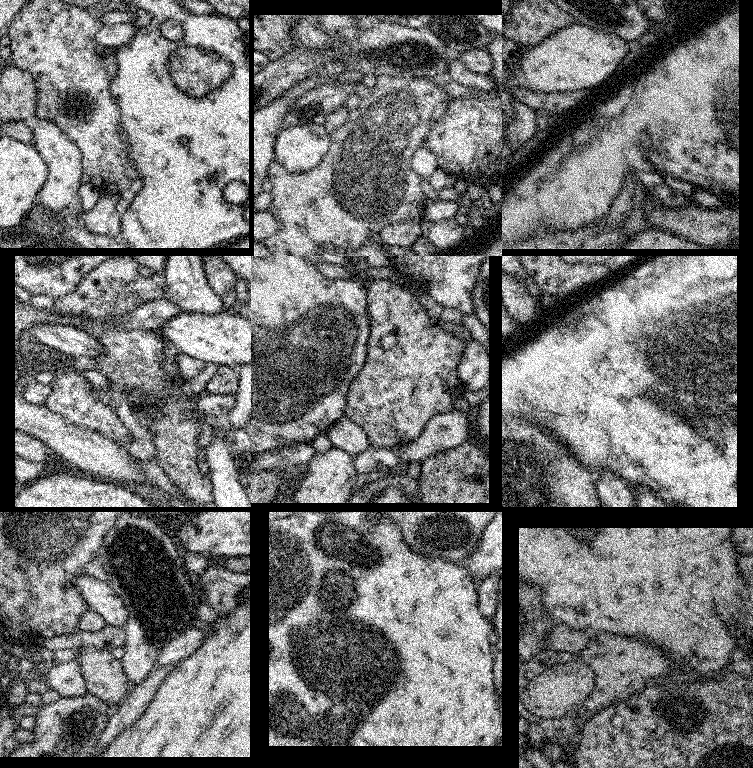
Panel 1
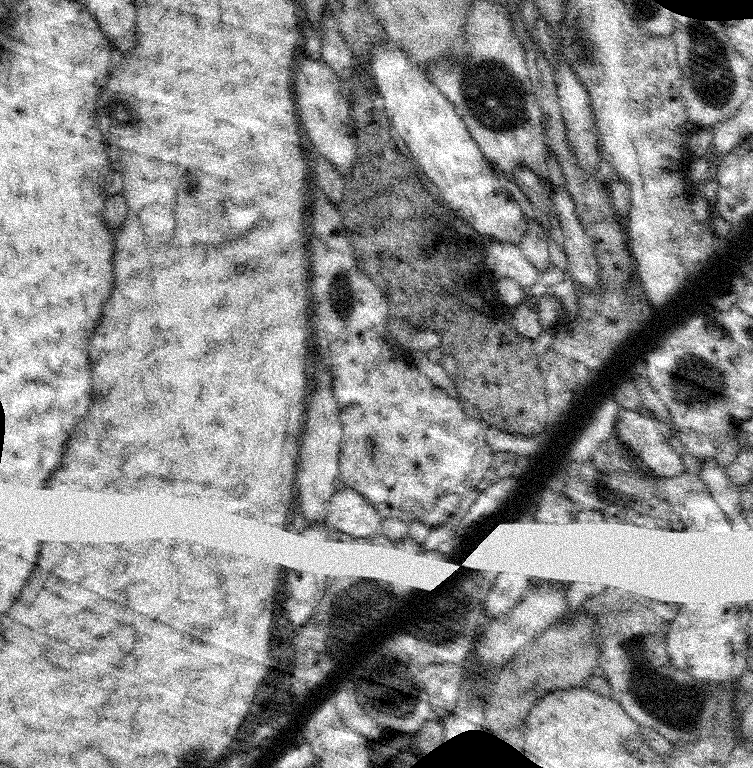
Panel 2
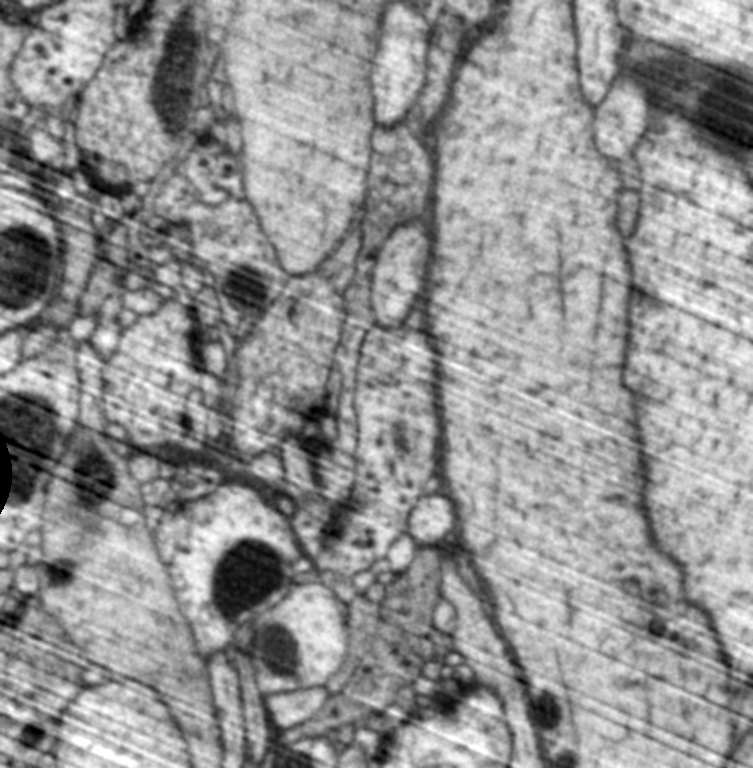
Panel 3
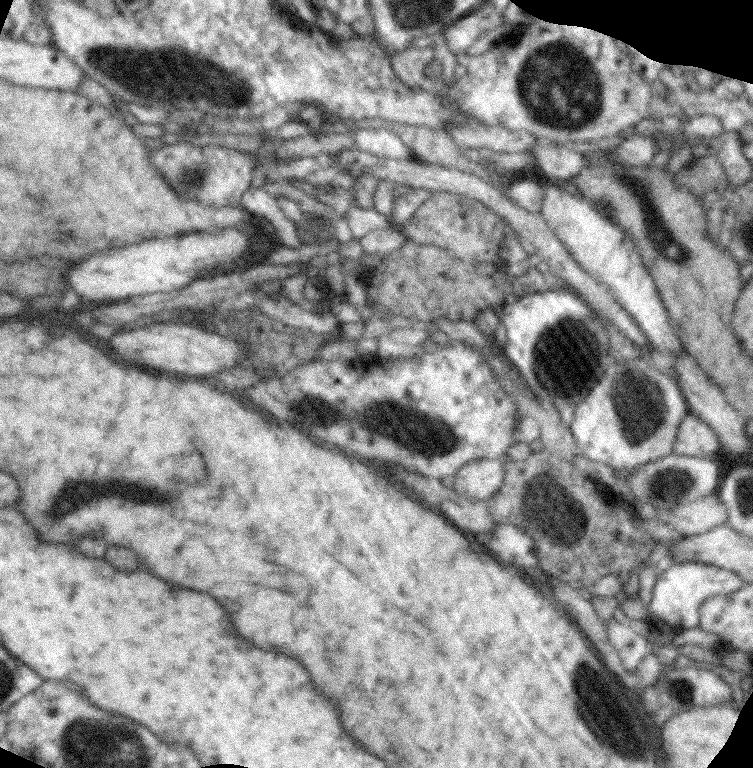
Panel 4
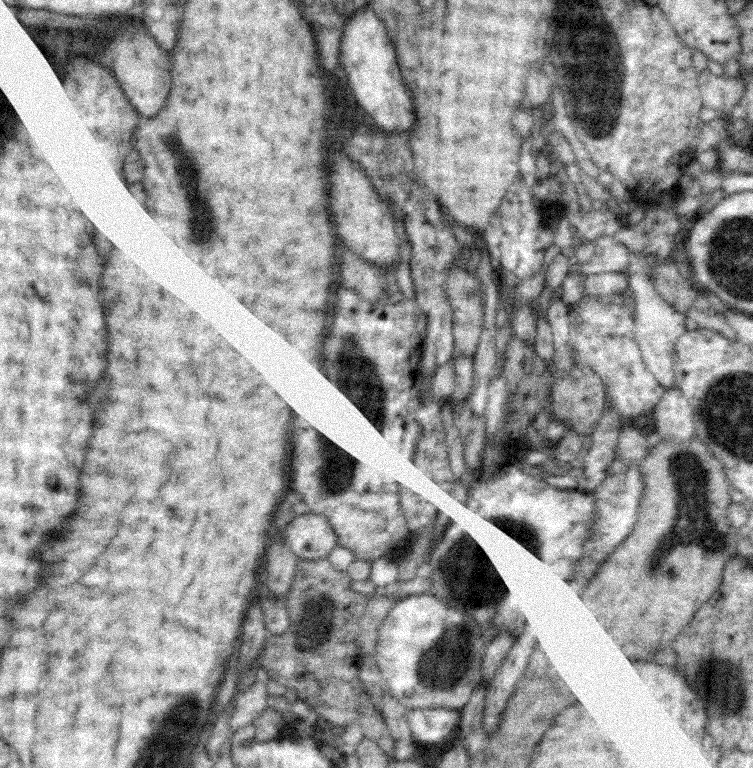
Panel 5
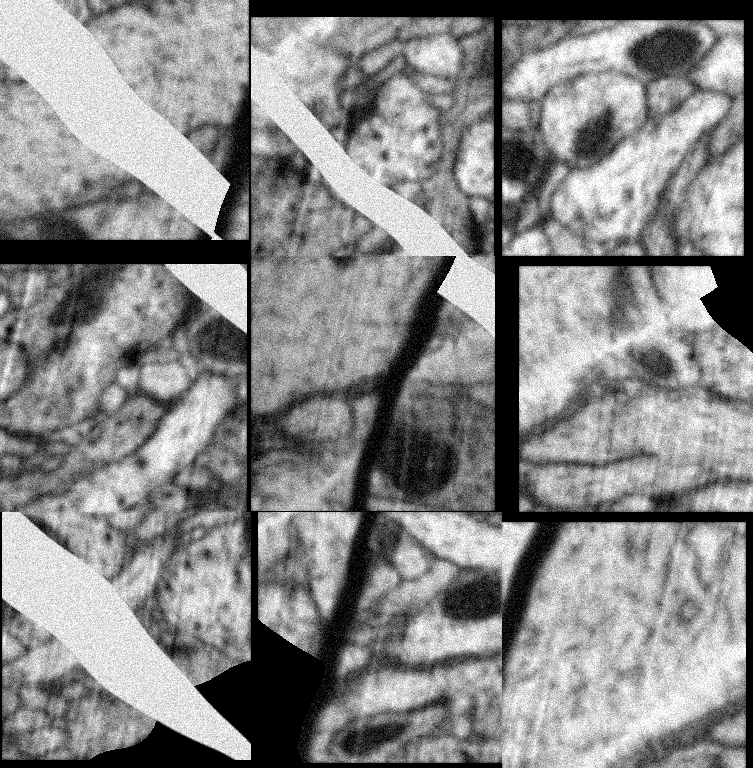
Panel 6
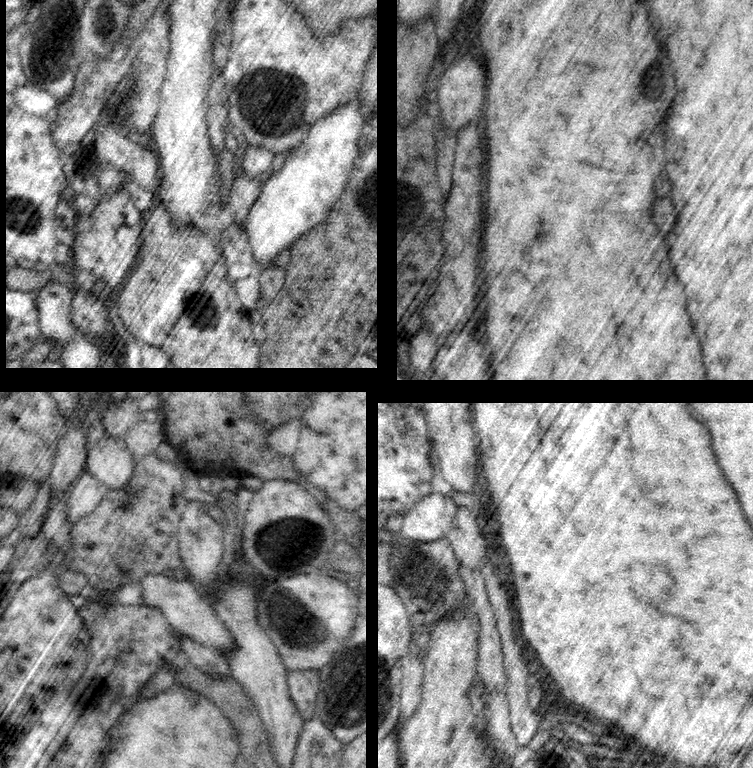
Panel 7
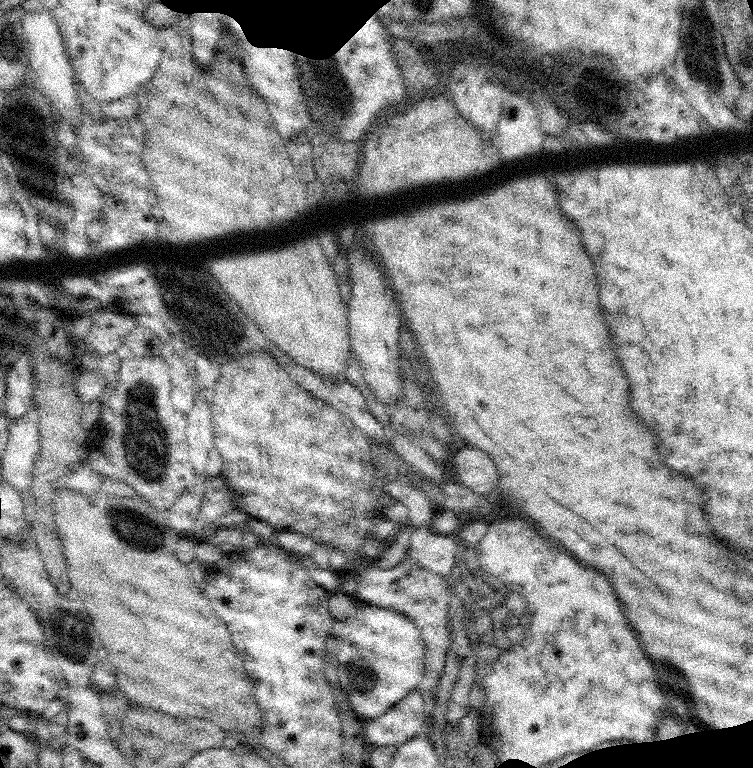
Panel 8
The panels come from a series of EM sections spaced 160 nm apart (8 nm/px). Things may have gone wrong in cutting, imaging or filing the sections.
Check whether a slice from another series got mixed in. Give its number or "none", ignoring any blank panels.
1

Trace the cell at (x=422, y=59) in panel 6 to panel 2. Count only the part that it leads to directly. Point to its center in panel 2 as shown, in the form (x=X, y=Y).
(x=349, y=514)

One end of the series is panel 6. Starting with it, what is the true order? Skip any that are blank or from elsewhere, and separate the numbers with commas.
6, 7, 2, 4, 5, 3, 8

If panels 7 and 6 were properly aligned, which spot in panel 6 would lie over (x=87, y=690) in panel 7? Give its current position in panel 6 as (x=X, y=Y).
(x=234, y=550)

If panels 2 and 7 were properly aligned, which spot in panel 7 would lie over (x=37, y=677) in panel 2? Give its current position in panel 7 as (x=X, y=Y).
(x=739, y=624)

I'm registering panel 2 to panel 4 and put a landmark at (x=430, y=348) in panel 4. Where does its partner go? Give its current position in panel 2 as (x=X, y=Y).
(x=458, y=420)

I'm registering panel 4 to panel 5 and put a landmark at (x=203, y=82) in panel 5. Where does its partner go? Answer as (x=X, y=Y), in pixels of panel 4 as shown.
(x=38, y=444)

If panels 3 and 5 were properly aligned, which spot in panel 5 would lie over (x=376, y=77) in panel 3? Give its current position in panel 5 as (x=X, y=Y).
(x=391, y=63)

